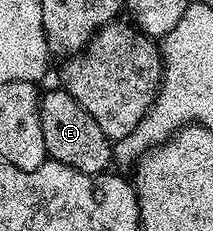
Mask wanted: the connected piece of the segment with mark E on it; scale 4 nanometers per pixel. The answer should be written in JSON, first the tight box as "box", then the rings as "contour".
{"box":[38,89,112,175],"contour":[[[55,89],[41,96],[38,104],[40,129],[44,131],[44,149],[53,162],[63,163],[85,175],[101,175],[112,163],[112,140],[100,133],[100,125],[67,91]]]}

